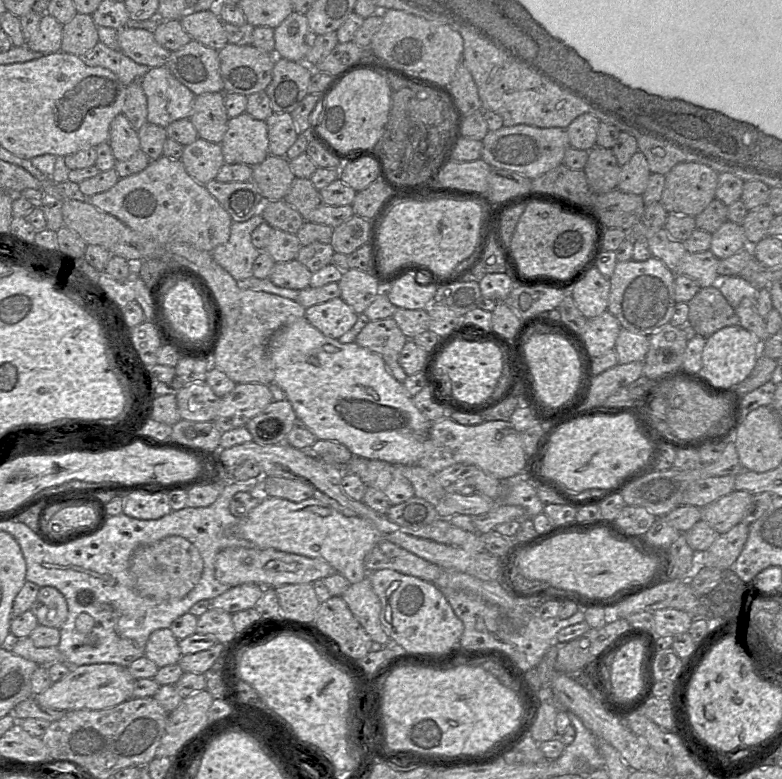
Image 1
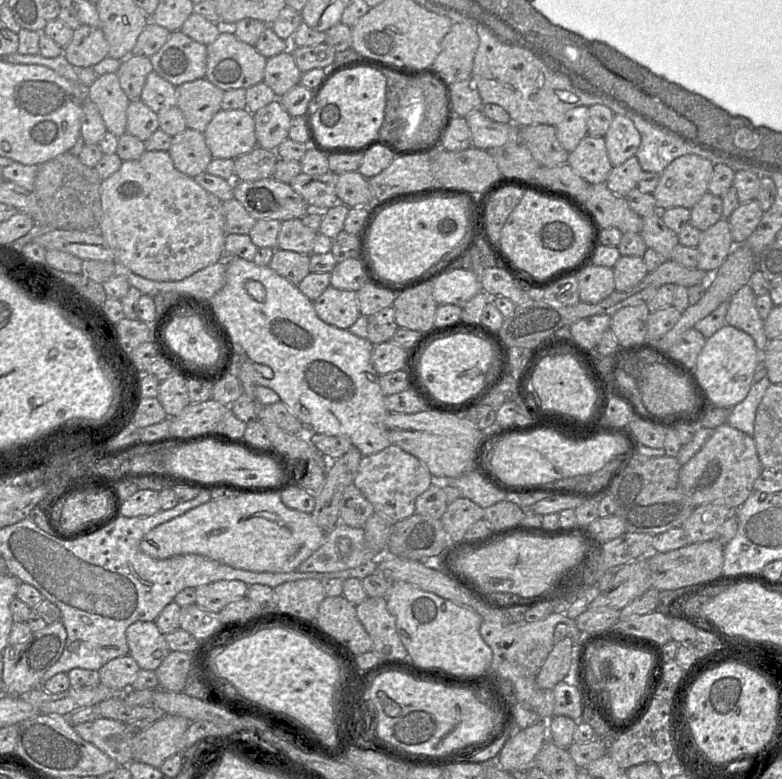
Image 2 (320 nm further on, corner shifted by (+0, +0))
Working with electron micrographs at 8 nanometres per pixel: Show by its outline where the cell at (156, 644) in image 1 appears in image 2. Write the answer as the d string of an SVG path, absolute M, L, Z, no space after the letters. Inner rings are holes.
M137 621L126 630L129 655L137 662L140 669L155 671L170 650L155 622Z

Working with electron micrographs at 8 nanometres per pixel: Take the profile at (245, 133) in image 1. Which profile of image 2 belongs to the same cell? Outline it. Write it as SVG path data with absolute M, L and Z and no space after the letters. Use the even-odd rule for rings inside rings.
M247 109L220 110L204 137L213 158L235 159L257 147L253 114Z

